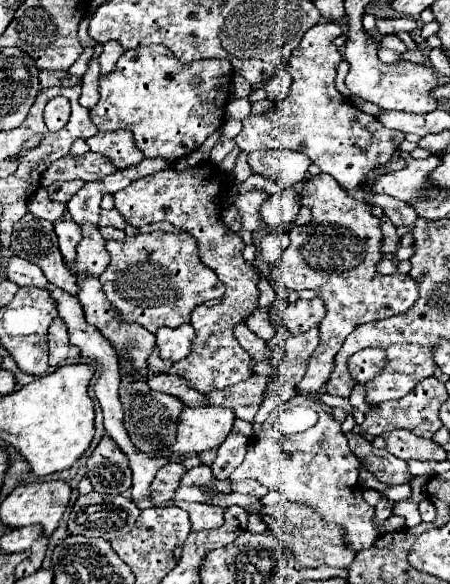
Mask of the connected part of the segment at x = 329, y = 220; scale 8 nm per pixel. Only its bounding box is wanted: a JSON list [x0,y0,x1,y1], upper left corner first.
[279,174,417,394]

